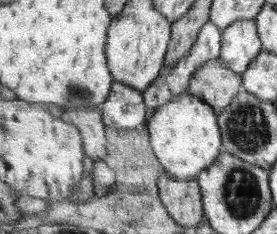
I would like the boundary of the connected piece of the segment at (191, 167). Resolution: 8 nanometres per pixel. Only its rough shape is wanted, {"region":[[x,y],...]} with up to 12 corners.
{"region":[[189,90],[146,138],[168,173],[197,181],[224,151],[216,110]]}

